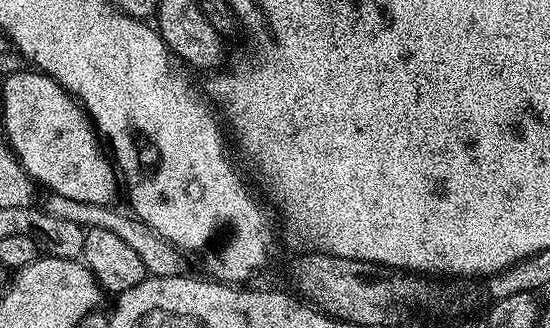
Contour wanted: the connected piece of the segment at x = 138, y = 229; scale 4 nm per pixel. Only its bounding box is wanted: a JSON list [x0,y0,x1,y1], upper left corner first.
[41,193,184,277]

